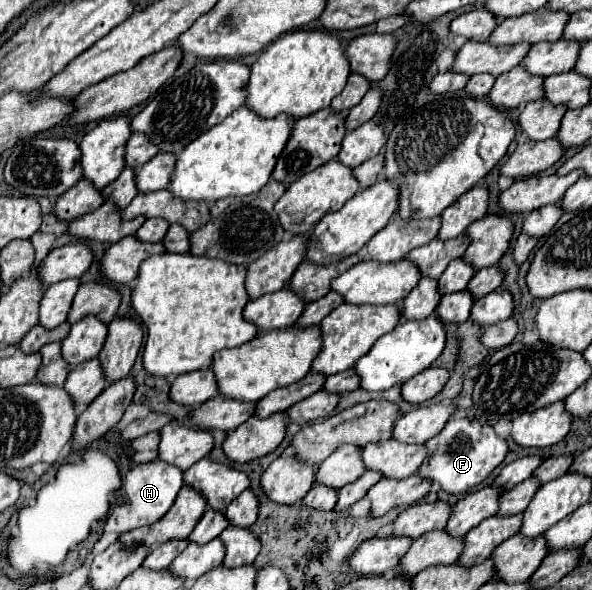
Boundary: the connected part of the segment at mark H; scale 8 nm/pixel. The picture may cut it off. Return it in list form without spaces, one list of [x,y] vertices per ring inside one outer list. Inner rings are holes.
[[[152,461],[152,463],[142,463],[136,465],[128,471],[126,481],[124,481],[124,491],[126,491],[126,503],[114,507],[114,511],[106,519],[106,531],[116,531],[116,533],[126,533],[136,527],[152,525],[158,519],[166,515],[166,511],[172,507],[180,487],[184,485],[182,481],[182,471],[166,461]]]

